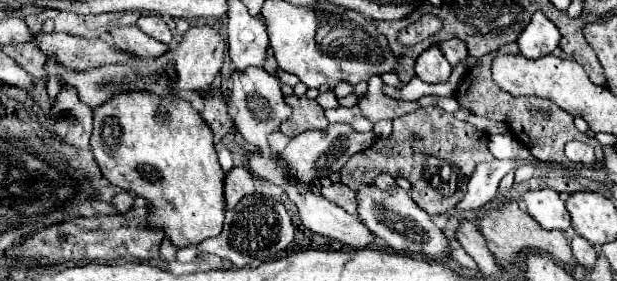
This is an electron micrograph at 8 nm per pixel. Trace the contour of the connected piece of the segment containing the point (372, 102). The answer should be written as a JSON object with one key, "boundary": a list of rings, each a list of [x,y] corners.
{"boundary":[[[373,75],[369,79],[369,89],[367,93],[359,99],[359,109],[361,115],[365,119],[369,119],[371,123],[377,123],[381,119],[397,119],[409,111],[417,111],[419,105],[415,105],[415,101],[403,101],[403,99],[395,99],[383,93],[383,79],[379,75]]]}

